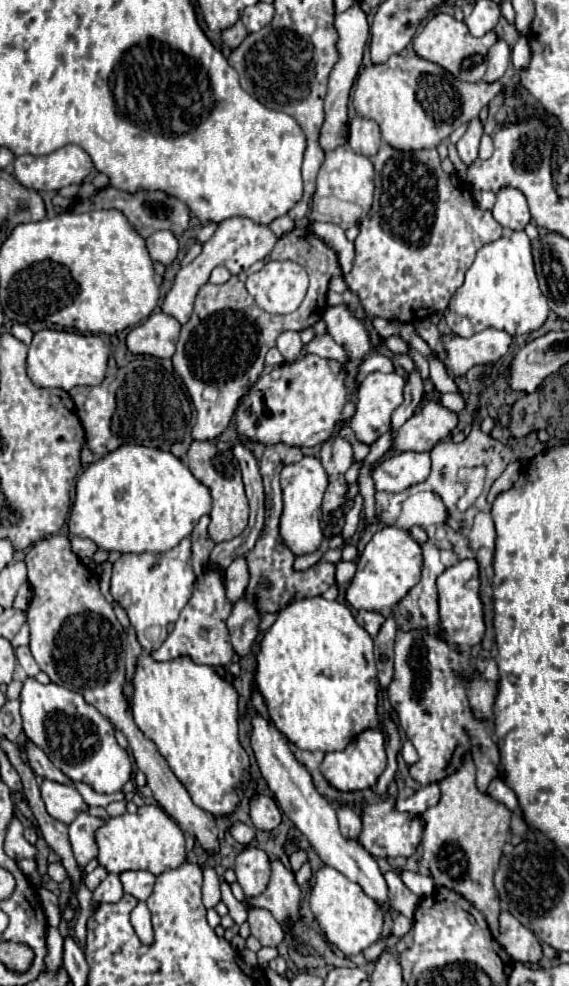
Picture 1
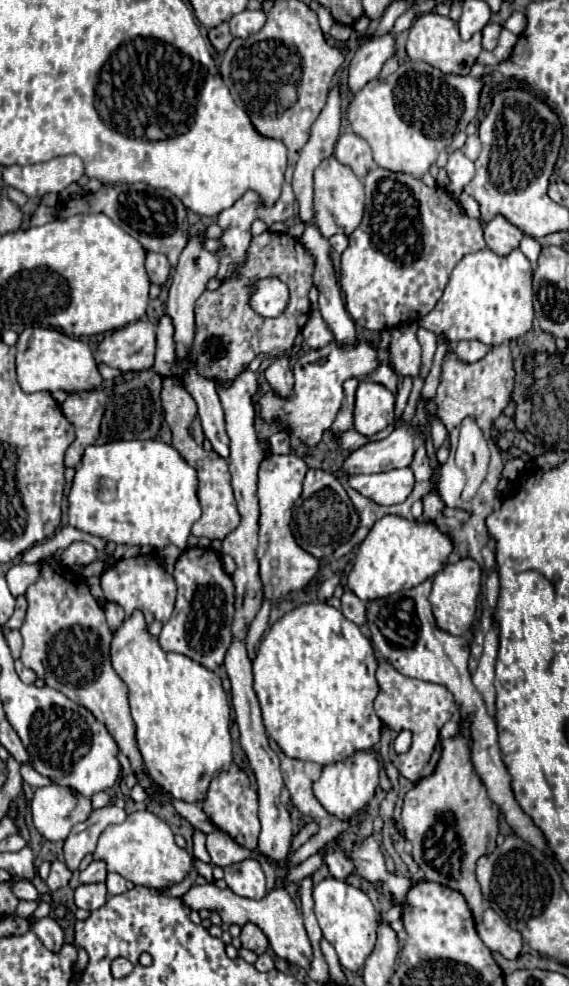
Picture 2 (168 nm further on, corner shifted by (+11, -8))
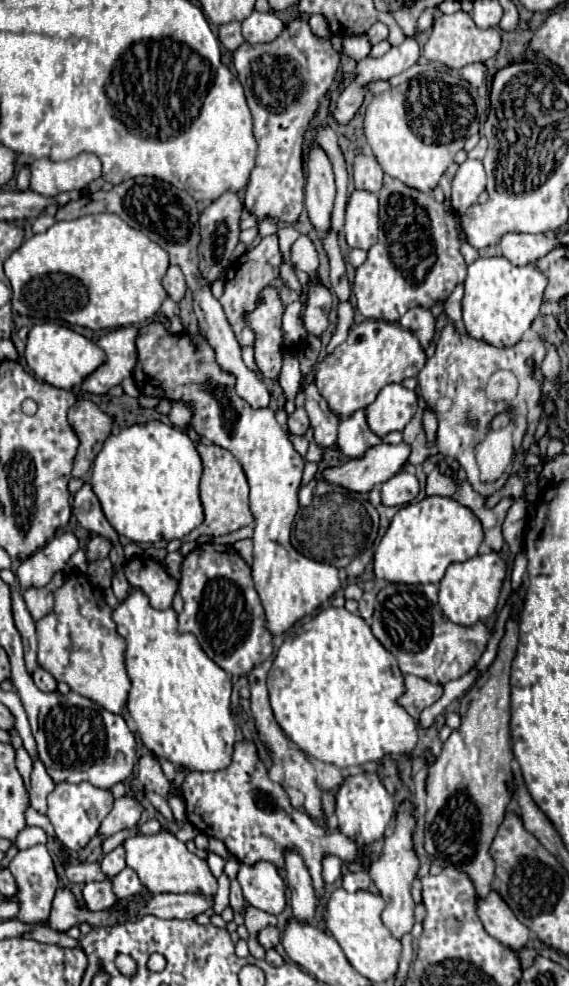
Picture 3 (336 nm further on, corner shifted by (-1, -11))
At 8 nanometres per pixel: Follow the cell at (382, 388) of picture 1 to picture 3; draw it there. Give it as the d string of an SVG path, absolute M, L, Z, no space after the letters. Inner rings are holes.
M386 385L376 401L366 407L366 419L370 429L378 437L384 437L386 433L402 431L416 411L418 399L414 391L408 391L404 385Z

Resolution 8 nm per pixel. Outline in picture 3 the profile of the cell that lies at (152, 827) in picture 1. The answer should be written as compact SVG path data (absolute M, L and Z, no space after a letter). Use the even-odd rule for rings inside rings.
M168 829L154 835L140 835L138 831L132 831L124 839L122 847L126 849L126 865L138 873L142 885L152 893L216 893L216 879L212 877L208 863L190 853L186 843L176 839L176 835Z

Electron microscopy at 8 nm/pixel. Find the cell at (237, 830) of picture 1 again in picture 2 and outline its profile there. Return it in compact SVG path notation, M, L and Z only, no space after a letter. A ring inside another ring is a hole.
M170 798L170 800L172 800L172 806L176 808L176 812L178 812L184 820L188 820L194 828L200 828L204 834L216 830L216 826L208 820L208 816L204 816L204 812L202 812L200 806L196 806L196 804L192 804L192 802L176 800L176 798Z

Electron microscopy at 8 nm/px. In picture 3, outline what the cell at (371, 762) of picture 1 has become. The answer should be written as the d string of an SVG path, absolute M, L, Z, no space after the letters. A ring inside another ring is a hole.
M360 771L356 775L348 775L340 789L336 791L336 819L338 829L356 839L358 845L370 845L384 835L386 825L392 821L394 815L394 799L384 789L378 773L374 771Z

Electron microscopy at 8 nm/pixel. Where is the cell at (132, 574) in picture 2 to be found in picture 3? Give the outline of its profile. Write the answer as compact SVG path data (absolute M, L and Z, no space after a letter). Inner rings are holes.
M134 557L124 565L128 583L148 595L154 609L170 609L178 591L178 581L150 557Z

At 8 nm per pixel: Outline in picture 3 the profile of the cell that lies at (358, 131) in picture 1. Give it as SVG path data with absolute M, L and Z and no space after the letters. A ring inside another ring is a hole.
M358 153L354 157L352 169L354 169L354 183L358 189L366 189L372 193L380 191L384 171L372 153Z

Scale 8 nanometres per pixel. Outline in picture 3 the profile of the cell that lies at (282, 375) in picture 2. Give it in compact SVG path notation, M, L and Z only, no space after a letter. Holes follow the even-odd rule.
M308 383L304 387L306 393L306 403L304 411L308 413L310 419L310 429L314 431L314 441L322 447L332 447L336 443L338 435L338 417L328 409L326 401L320 397L316 385Z

